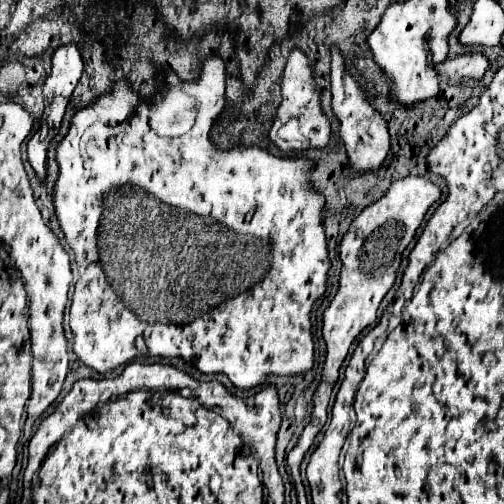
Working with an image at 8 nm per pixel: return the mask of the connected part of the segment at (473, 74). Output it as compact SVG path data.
M481 50L457 54L439 64L439 74L445 74L449 82L459 86L463 80L481 80L489 66L487 56Z

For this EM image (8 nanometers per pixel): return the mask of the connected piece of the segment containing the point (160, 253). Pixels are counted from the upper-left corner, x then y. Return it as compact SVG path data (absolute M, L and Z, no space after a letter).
M219 54L205 58L199 78L191 82L179 80L171 68L161 68L155 64L155 80L167 80L173 86L179 86L177 92L177 110L163 132L151 128L149 106L141 100L139 90L131 88L129 80L115 80L107 92L101 92L87 104L77 110L71 118L67 134L57 144L57 164L59 176L53 186L53 208L57 222L65 234L65 240L73 248L73 260L79 270L79 280L73 292L71 304L71 330L75 336L73 352L81 362L85 362L95 372L111 372L121 364L137 358L135 340L145 336L149 356L177 356L193 364L203 374L225 374L237 388L255 388L265 376L297 376L305 374L313 366L313 334L311 334L311 308L315 300L325 294L327 274L331 268L327 238L323 228L323 206L325 198L313 186L311 174L317 168L315 160L299 156L275 156L261 146L229 146L219 148L211 142L211 128L221 118L225 110L225 62Z

